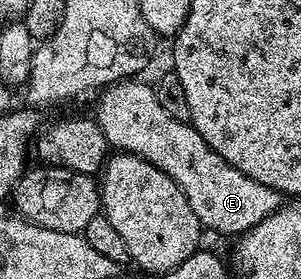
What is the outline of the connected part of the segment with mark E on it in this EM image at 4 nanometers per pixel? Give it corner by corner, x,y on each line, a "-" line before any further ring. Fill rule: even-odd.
138,78
121,79
98,92
93,118
105,133
108,144
120,152
136,155
161,169
185,193
189,209
197,213
200,228
216,231
219,235
242,236
265,217
269,217
283,206
285,199
279,192
245,177
241,169
233,169
197,133
190,123
173,121
161,104
157,102
154,86
150,82
139,83

